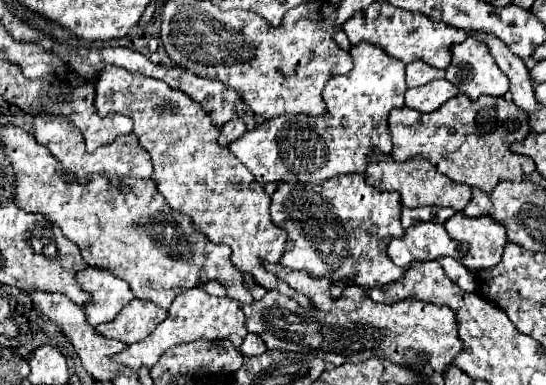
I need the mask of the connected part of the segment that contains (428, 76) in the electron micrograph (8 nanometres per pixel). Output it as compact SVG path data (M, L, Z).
M414 62L406 66L406 84L408 88L422 86L428 84L432 80L444 78L444 70L436 70L432 66L426 66L424 62Z

